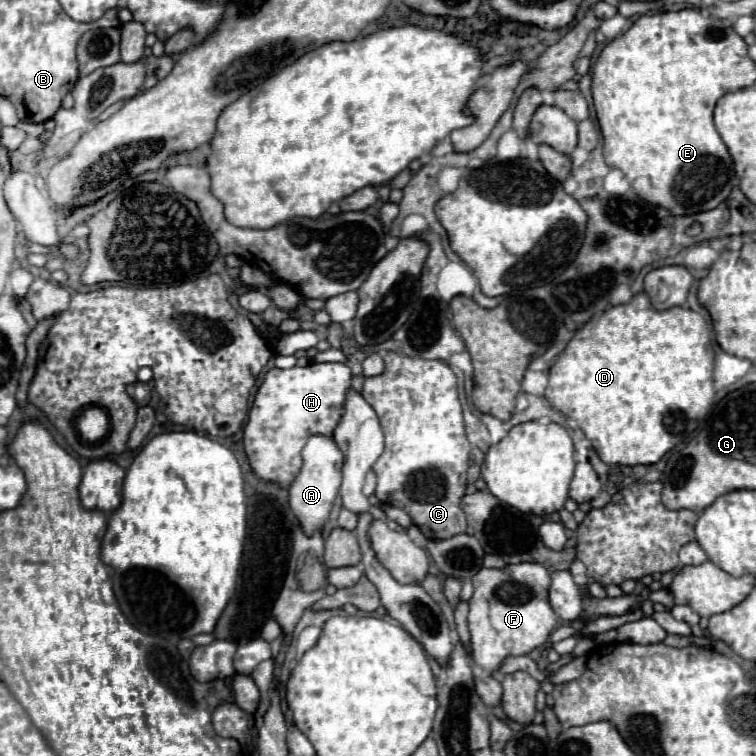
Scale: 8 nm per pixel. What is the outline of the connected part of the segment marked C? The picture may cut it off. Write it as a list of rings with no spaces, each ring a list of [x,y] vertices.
[[[385,352],[383,362],[385,370],[379,376],[367,378],[363,386],[363,398],[377,412],[381,430],[385,434],[385,450],[373,464],[373,472],[377,474],[375,496],[383,504],[405,510],[413,524],[419,526],[419,530],[431,540],[445,540],[453,534],[461,534],[467,528],[465,512],[461,510],[461,498],[467,488],[465,474],[469,468],[471,444],[465,436],[463,410],[457,394],[457,376],[441,360],[409,358],[401,352]]]

